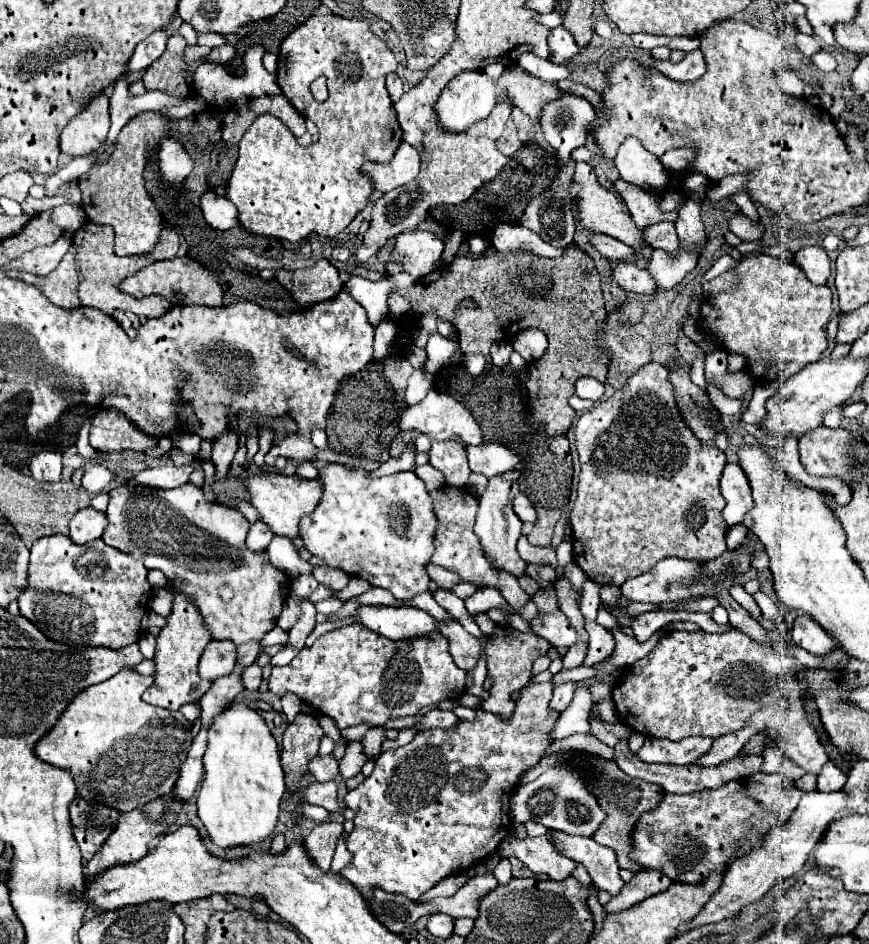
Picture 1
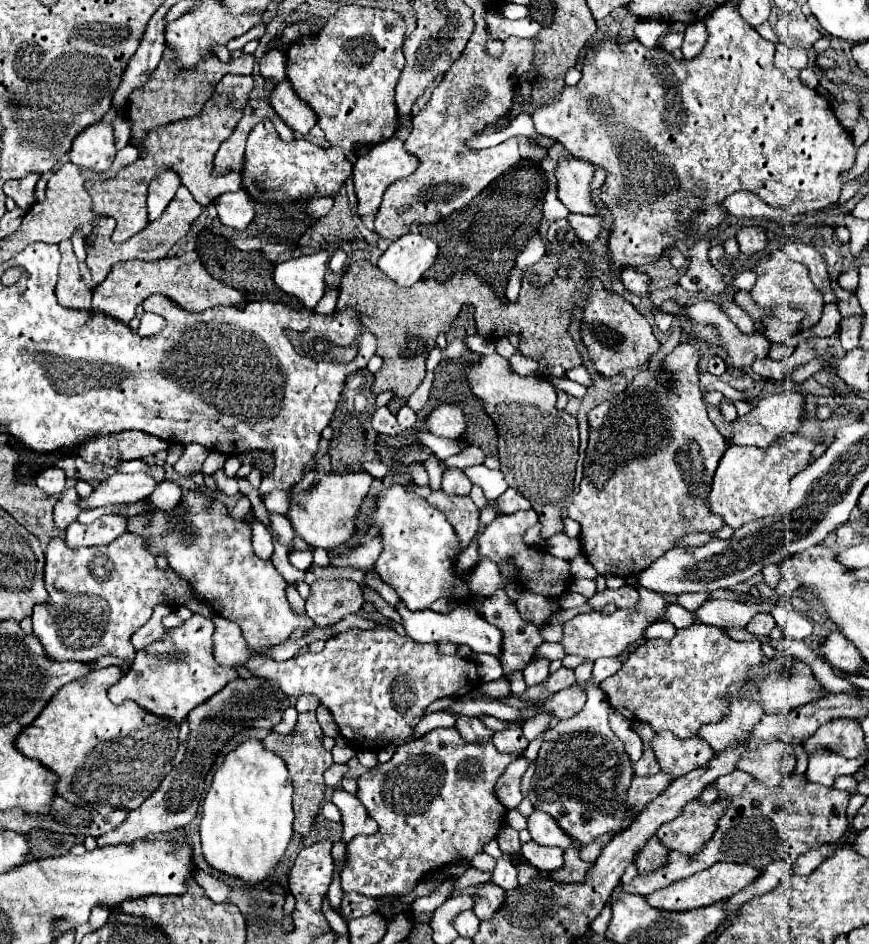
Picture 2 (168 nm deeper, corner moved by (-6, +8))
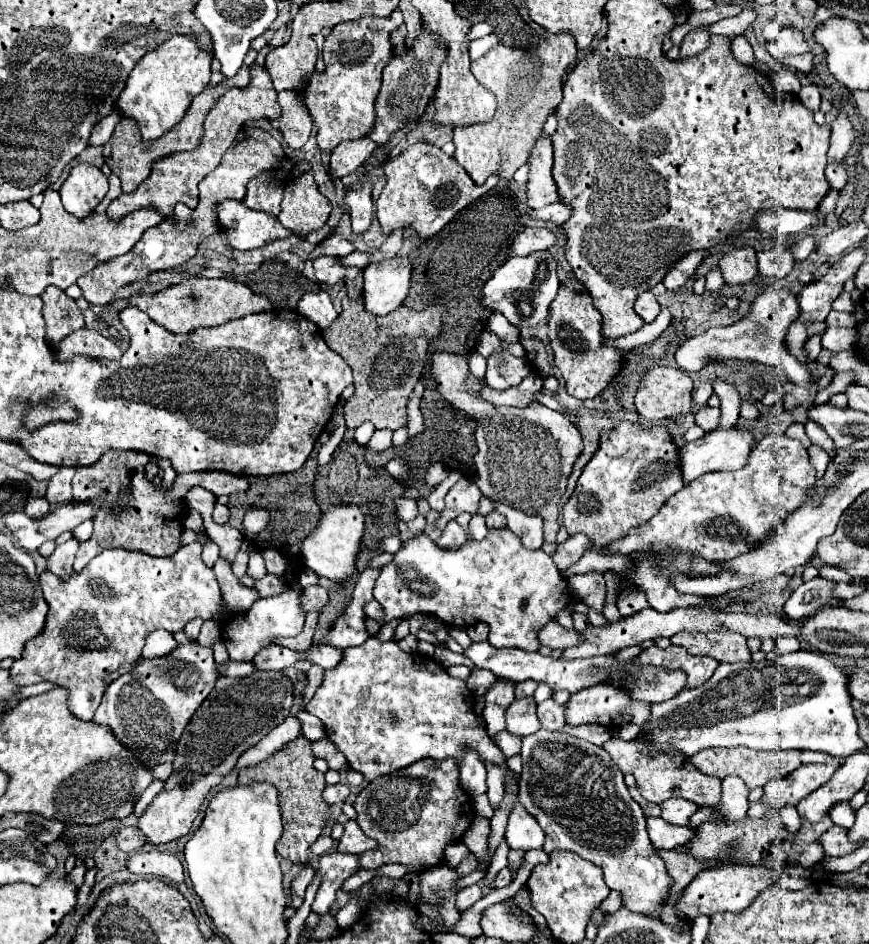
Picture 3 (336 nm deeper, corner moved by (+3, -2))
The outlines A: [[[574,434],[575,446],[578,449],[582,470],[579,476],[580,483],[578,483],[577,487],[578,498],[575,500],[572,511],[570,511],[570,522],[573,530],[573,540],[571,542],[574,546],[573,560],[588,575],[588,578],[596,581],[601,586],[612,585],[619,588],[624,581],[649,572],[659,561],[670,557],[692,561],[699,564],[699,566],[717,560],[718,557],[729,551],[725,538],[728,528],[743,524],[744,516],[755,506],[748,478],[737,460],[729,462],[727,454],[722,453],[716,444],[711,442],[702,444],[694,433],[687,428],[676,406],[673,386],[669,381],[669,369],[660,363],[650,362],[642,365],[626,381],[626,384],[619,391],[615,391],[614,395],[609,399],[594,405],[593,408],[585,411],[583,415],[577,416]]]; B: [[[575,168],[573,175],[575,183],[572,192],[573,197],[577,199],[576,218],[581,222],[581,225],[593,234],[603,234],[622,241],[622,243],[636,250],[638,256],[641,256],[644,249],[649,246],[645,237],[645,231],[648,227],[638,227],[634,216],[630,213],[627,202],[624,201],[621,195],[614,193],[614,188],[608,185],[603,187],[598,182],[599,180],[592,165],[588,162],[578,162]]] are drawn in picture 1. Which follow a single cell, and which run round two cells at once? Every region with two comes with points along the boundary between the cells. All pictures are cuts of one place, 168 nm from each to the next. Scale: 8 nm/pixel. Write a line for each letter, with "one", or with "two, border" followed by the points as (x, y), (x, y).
A: two, border (729, 462), (723, 468), (719, 483), (724, 499), (722, 517), (729, 526)
B: one

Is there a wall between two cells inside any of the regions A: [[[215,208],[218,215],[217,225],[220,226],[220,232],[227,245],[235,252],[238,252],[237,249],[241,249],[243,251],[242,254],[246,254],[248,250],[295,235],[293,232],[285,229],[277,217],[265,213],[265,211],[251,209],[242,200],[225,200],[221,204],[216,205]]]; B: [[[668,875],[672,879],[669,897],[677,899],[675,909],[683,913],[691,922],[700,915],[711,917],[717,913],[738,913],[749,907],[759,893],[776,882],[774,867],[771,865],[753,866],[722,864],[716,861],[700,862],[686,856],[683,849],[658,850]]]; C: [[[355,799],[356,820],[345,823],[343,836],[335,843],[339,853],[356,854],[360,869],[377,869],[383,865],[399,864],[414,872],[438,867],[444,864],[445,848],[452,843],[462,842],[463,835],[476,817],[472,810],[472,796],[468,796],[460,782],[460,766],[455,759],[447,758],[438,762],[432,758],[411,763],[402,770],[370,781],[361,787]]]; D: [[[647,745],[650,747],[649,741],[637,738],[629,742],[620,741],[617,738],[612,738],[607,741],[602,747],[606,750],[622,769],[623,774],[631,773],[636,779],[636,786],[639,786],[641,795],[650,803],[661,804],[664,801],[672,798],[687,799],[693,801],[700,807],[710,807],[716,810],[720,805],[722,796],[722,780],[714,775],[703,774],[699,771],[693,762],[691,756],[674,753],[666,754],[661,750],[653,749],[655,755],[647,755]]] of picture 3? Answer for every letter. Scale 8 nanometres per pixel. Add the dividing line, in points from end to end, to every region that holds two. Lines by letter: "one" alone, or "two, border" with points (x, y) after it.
A: one
B: two, border (722, 865), (703, 868), (682, 889), (678, 898)
C: two, border (356, 820), (358, 826), (377, 845), (374, 848), (356, 854)
D: one

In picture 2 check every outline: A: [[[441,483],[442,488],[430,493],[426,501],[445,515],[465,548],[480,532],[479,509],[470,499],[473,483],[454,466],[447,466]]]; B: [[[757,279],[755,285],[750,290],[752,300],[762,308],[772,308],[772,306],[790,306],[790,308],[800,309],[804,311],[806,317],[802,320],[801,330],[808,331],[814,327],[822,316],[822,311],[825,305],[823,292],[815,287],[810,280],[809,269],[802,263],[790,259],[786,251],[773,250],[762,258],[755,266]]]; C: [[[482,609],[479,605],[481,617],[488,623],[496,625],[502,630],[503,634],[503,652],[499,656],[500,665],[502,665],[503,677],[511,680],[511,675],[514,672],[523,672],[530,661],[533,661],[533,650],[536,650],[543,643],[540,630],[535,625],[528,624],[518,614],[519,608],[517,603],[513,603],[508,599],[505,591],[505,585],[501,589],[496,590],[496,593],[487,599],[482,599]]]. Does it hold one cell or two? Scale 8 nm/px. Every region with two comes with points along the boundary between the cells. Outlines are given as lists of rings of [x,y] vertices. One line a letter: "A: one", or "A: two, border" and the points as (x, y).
A: two, border (442, 488), (447, 495), (469, 496)
B: one
C: one

